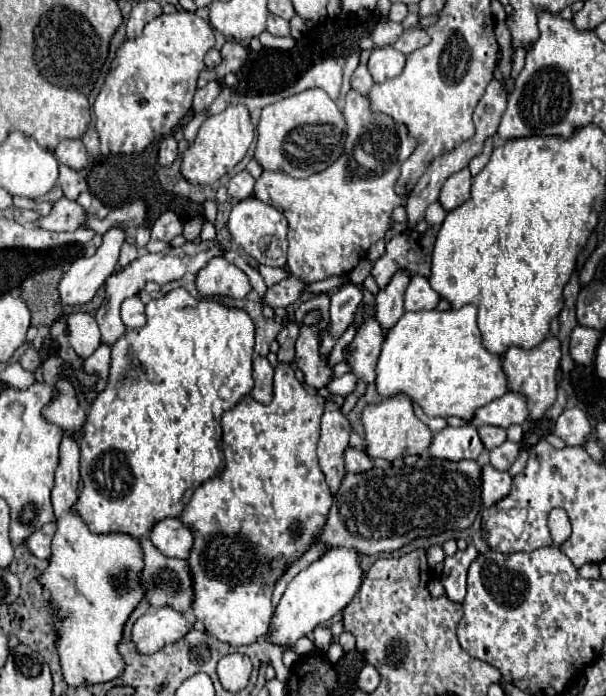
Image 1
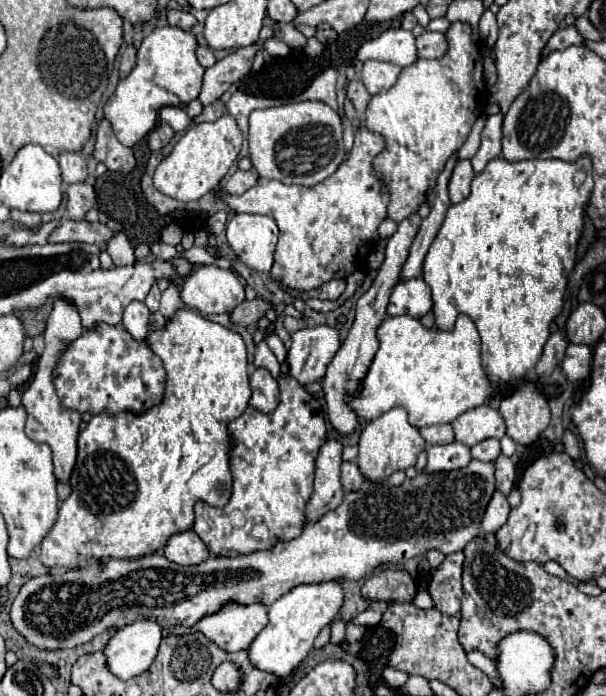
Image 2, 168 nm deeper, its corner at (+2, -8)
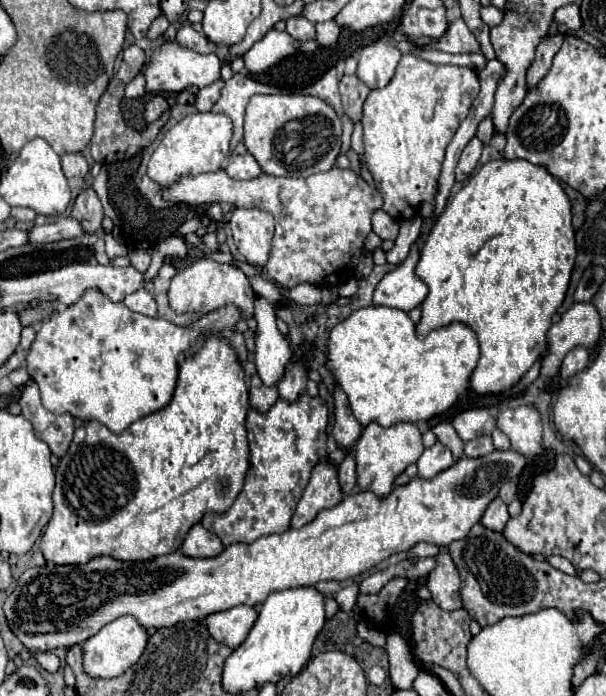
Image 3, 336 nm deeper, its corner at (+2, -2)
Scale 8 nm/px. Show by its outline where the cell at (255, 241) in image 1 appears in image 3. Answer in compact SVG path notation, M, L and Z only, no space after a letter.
M237 208L229 220L229 226L233 242L245 260L253 266L265 266L273 240L273 216L257 208Z

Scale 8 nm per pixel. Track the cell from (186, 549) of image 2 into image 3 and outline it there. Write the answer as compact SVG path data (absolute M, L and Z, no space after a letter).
M195 524L187 532L185 540L181 542L179 552L185 556L191 556L191 558L211 558L211 556L217 556L221 552L221 548L223 548L223 544L221 544L221 540L217 540L217 536L207 532L201 524Z

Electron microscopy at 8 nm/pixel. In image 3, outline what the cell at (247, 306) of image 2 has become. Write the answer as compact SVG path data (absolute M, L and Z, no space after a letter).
M89 290L77 304L73 304L73 308L65 308L63 312L53 314L47 322L39 326L35 342L31 344L27 356L27 372L31 380L39 384L41 402L49 412L69 412L71 416L83 420L99 420L111 432L119 434L125 428L129 428L135 420L149 416L161 410L165 404L169 404L177 382L177 358L195 342L199 334L233 328L239 322L239 318L241 310L233 304L227 304L203 316L197 324L181 328L167 320L133 314L129 312L129 308L125 308L123 302L113 304L99 290Z

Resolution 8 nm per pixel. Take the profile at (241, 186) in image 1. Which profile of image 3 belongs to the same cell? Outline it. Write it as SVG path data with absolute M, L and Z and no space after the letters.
M245 154L245 156L235 156L229 166L225 168L225 172L231 176L231 178L239 178L239 180L251 180L251 178L257 178L261 174L261 168L257 164L257 160L251 156L251 154Z

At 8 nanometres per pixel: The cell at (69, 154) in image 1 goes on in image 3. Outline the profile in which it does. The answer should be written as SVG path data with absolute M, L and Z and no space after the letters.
M75 152L75 154L65 154L61 156L61 164L63 164L63 172L67 178L85 178L87 172L89 172L89 164L87 160L83 158L81 152Z

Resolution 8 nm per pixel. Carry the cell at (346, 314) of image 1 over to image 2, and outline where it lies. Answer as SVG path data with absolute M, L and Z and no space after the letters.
M315 326L301 328L293 336L293 344L287 354L287 376L295 378L303 386L321 380L327 372L329 362L341 346L337 328Z

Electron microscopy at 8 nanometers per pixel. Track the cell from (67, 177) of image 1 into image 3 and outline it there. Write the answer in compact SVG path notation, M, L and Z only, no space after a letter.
M85 188L75 198L71 216L81 222L81 226L85 228L87 234L93 234L93 232L97 232L101 228L103 208L101 208L101 202L99 202L99 198L97 198L97 194L95 194L93 188Z

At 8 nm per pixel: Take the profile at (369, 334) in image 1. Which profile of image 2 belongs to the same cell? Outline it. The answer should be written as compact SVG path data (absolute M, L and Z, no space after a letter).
M411 214L407 220L403 220L397 228L397 232L387 240L387 252L385 252L385 262L381 264L379 272L377 272L377 278L373 280L373 286L357 300L357 314L355 314L355 322L349 330L349 336L347 340L341 344L339 352L335 354L335 358L331 360L329 368L327 368L327 374L325 378L321 380L321 386L323 386L323 392L325 392L325 400L327 400L327 414L329 414L329 420L333 424L333 428L341 434L341 436L349 436L351 432L355 432L355 428L359 426L359 420L355 416L355 412L347 406L345 402L345 394L347 392L355 392L361 388L361 380L365 378L367 370L369 370L369 364L373 362L373 354L377 352L377 326L383 322L383 318L387 316L385 314L385 308L389 304L389 294L391 294L391 288L399 282L399 276L401 276L401 268L409 256L409 248L411 248L411 242L419 230L419 224L421 224L421 218L419 214Z

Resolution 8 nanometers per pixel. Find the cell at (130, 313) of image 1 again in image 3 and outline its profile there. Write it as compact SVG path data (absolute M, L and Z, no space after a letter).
M141 288L141 290L137 290L137 292L129 294L129 296L125 296L123 304L131 312L137 312L137 314L143 314L143 316L149 316L149 318L157 316L157 304L155 304L153 296L145 288Z

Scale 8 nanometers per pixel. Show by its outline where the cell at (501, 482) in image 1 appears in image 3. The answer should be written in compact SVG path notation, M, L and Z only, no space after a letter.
M495 498L495 500L487 506L487 510L485 510L483 518L481 518L481 524L483 524L485 528L489 528L489 530L501 532L501 530L505 528L507 520L509 520L507 504L505 504L501 498Z

